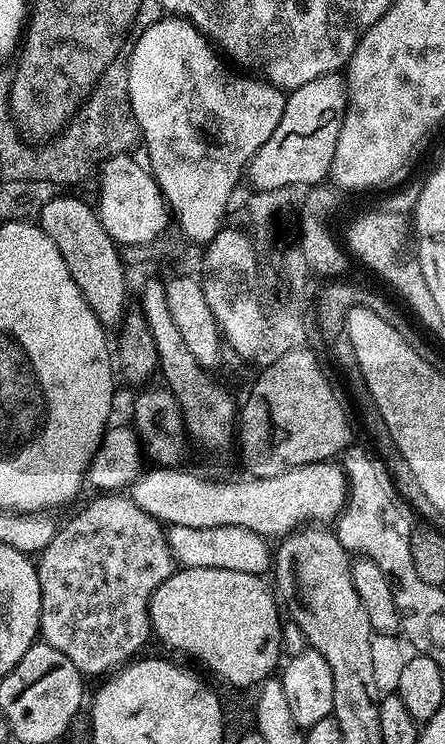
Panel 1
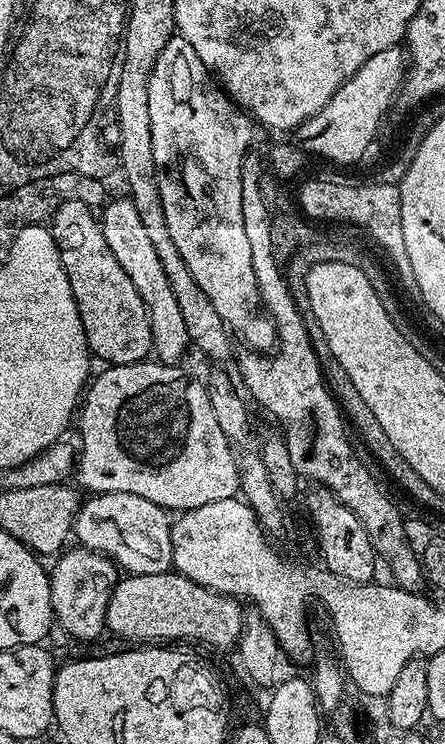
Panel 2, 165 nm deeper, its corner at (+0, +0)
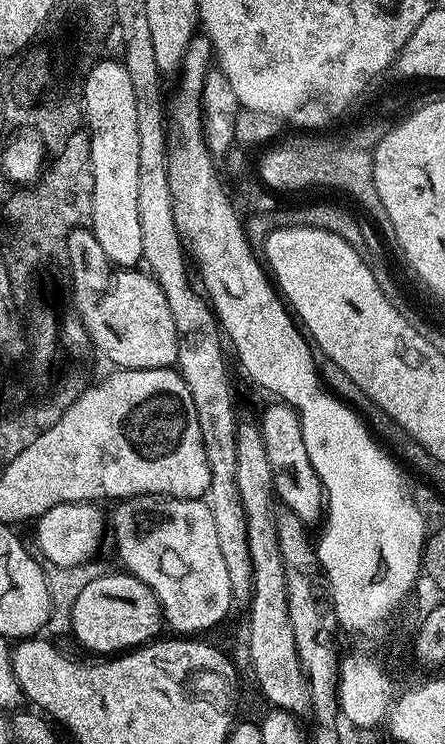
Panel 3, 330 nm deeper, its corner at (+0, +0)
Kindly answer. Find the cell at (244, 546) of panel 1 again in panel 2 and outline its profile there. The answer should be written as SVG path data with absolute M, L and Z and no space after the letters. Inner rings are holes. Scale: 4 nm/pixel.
M129 491L103 492L88 499L81 503L73 524L73 535L83 547L103 553L131 575L162 574L173 569L172 520L167 509Z

